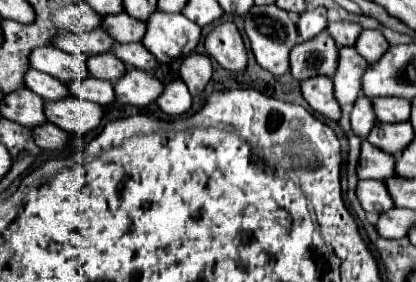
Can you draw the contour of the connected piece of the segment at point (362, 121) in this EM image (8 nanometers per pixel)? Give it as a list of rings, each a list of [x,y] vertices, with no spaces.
[[[360,95],[354,103],[354,109],[350,113],[350,125],[352,125],[352,131],[360,137],[366,137],[368,131],[372,129],[372,123],[376,123],[376,115],[372,111],[372,103],[366,95]]]

